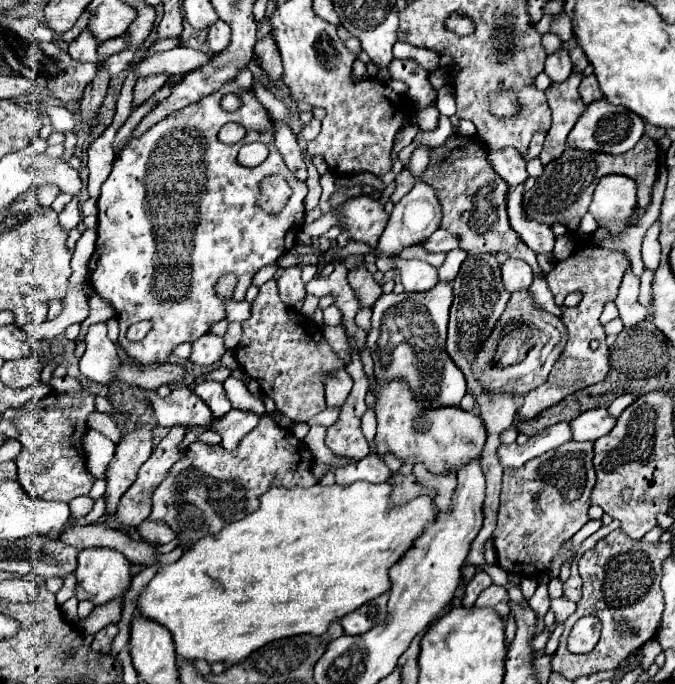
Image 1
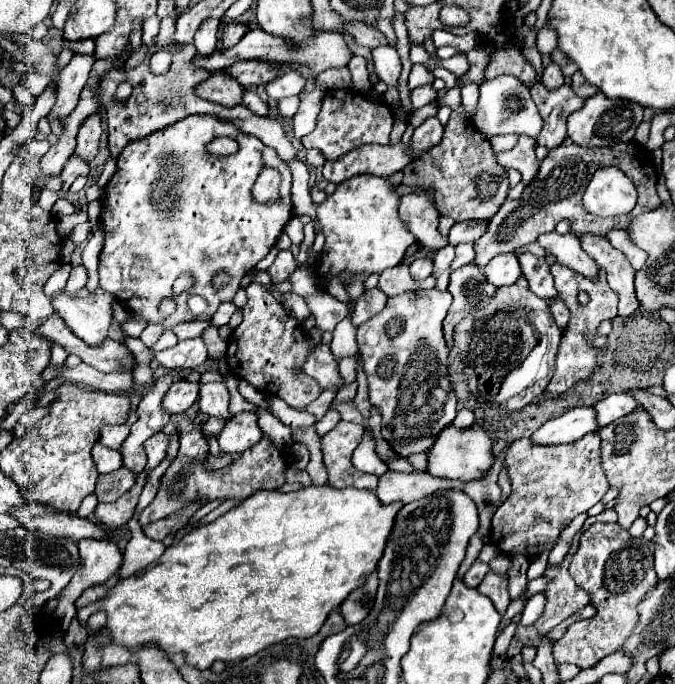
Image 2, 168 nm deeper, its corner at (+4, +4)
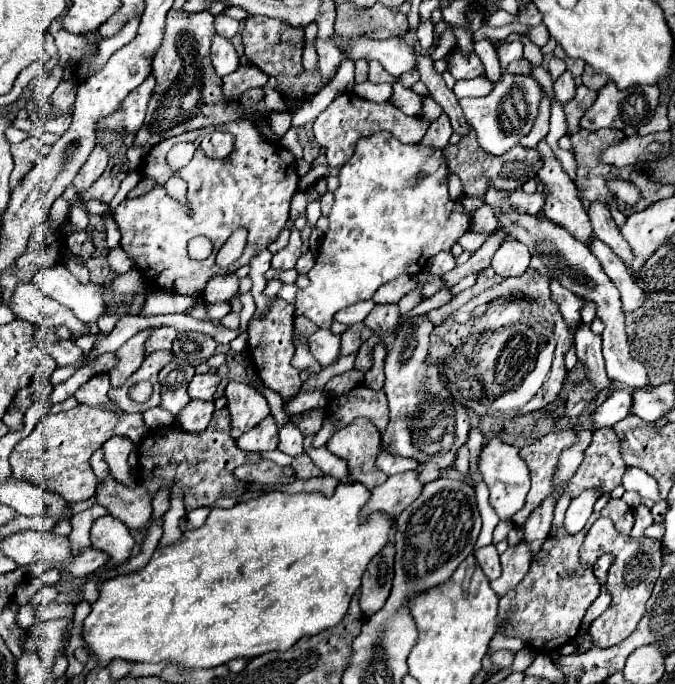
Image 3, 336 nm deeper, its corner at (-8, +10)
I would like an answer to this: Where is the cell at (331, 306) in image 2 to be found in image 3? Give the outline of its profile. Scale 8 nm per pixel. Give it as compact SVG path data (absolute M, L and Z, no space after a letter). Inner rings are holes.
M364 300L364 302L356 302L344 310L340 310L334 320L346 324L346 326L354 326L354 324L360 324L364 322L364 318L370 314L370 310L374 308L374 302L372 300Z

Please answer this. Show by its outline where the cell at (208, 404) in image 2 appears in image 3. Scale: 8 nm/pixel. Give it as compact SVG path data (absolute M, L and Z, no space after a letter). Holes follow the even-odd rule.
M230 382L226 386L228 396L228 410L230 410L230 436L238 440L244 432L252 430L256 424L260 424L268 414L270 406L266 398L244 382Z

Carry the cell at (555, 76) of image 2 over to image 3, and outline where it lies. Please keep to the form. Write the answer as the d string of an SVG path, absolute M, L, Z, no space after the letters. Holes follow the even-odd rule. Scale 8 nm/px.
M564 72L556 82L554 82L554 98L564 106L566 102L570 102L576 96L576 84L572 74Z

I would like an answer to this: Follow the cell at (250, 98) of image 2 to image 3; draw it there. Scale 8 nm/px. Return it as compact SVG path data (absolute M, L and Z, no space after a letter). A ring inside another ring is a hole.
M274 112L268 116L270 118L270 126L278 136L284 136L290 126L292 126L292 114L290 112Z

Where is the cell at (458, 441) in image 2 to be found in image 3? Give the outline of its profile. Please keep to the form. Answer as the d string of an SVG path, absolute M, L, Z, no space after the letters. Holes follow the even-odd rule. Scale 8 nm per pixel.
M500 438L490 440L482 448L480 456L480 472L484 476L484 482L490 490L490 504L500 516L500 520L512 520L512 516L524 506L526 494L530 490L530 474L524 462L518 458L518 450L506 442L500 442Z

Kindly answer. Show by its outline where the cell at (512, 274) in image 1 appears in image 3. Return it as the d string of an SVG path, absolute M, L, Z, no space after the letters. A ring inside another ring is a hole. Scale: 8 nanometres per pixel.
M512 238L504 240L502 246L496 250L496 254L492 256L492 268L496 270L496 274L508 278L508 276L520 276L524 274L524 270L530 264L530 254L528 248Z

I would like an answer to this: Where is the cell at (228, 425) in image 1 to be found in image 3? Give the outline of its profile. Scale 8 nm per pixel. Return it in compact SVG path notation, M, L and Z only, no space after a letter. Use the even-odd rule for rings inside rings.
M268 416L260 426L254 426L248 434L242 434L236 442L238 448L246 452L264 452L264 450L276 450L278 446L278 428L272 416Z

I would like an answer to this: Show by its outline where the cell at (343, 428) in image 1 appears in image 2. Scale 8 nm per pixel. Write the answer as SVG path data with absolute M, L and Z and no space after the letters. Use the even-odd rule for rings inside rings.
M340 422L334 430L330 430L328 434L322 436L322 454L324 454L324 466L328 470L328 484L330 486L334 486L334 488L346 488L346 486L376 488L378 476L364 474L364 472L360 472L360 470L356 470L352 466L352 452L360 444L362 432L364 432L364 427L361 424L356 424L356 422Z

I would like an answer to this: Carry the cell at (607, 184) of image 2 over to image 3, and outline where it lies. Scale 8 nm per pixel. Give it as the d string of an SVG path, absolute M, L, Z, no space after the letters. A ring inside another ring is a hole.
M616 180L616 182L608 182L608 188L612 190L614 198L624 200L628 206L634 206L640 200L640 192L636 190L636 186L632 186L630 182L624 180Z

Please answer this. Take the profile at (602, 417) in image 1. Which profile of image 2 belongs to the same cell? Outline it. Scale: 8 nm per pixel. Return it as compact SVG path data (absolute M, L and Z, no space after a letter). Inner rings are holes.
M610 394L604 400L596 402L594 410L598 428L604 428L610 422L618 420L620 416L626 416L628 412L636 410L636 400L632 398L632 394Z

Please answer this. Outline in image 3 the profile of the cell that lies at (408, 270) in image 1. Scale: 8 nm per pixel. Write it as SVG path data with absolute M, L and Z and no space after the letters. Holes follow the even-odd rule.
M440 252L440 254L436 254L436 256L428 262L428 272L436 274L436 276L442 276L442 274L450 272L454 266L456 266L454 256L452 256L450 252Z

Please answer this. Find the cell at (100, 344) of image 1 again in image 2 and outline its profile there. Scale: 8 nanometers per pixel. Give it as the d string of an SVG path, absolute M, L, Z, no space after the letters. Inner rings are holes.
M98 288L94 294L80 290L74 298L62 292L52 300L52 306L78 338L90 346L100 346L108 338L112 324L112 302L114 296Z

